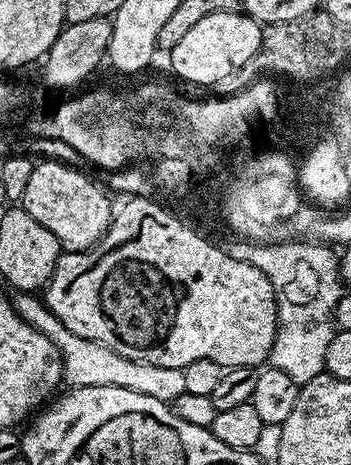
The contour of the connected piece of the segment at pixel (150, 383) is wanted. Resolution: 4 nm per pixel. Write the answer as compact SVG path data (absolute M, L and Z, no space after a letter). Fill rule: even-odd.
M48 319L42 325L44 333L60 349L60 359L64 362L63 380L72 387L126 387L130 391L138 391L142 395L150 395L165 403L174 403L178 395L187 393L186 375L183 369L174 367L154 367L134 359L126 359L118 355L118 351L110 351L110 347L102 347L90 339L82 339L74 335L61 321Z

